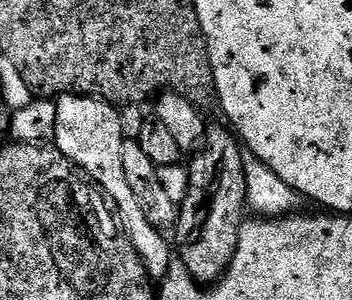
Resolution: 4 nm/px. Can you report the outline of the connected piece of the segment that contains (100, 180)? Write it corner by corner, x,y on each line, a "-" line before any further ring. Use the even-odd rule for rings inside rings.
82,93
62,94
56,100
55,106
57,150
72,159
84,174
102,188
119,181
121,183
126,176
122,159
123,138
121,139
121,119
117,116
118,108
100,97
90,97

